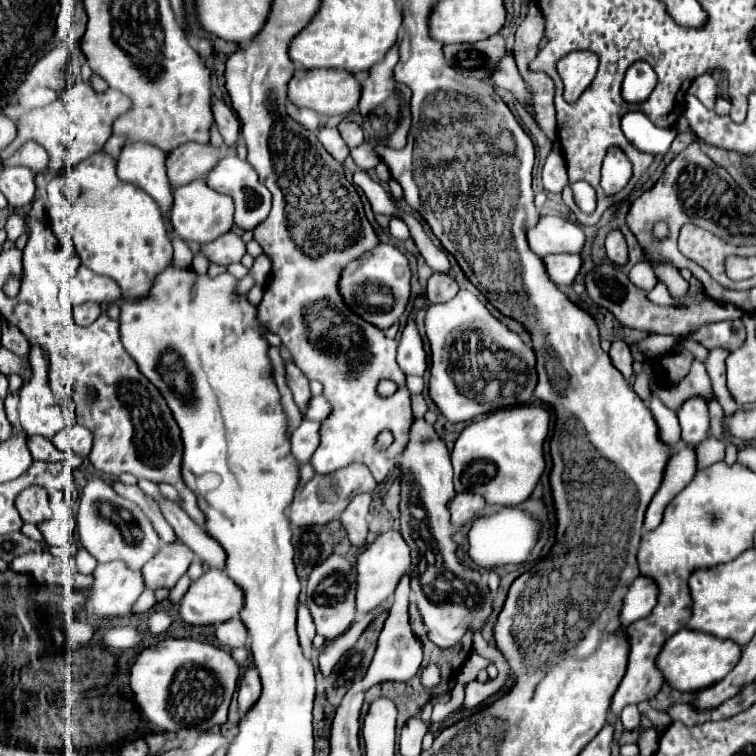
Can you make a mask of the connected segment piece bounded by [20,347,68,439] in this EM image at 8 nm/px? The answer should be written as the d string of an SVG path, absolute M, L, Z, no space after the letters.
M30 347L32 379L20 389L20 425L28 435L42 435L52 439L68 425L64 409L48 387L46 355Z

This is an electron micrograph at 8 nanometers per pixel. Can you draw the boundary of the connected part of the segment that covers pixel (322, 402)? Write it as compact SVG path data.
M314 397L310 401L310 411L306 411L306 419L312 419L312 421L326 421L326 417L330 417L330 403L326 403L326 399L322 397Z

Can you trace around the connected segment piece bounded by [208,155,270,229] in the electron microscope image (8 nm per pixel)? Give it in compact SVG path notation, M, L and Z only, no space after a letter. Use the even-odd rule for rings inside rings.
M236 155L224 157L208 175L208 185L214 191L230 195L234 201L234 223L242 229L254 229L266 215L270 213L270 191L258 181L256 171L250 167L248 161L238 159Z

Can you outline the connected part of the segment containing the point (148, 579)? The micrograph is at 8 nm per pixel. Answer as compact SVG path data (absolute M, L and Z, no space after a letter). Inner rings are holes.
M176 539L170 545L164 545L142 569L144 583L154 589L168 587L172 589L176 581L188 571L190 563L194 559L194 553L180 541Z

